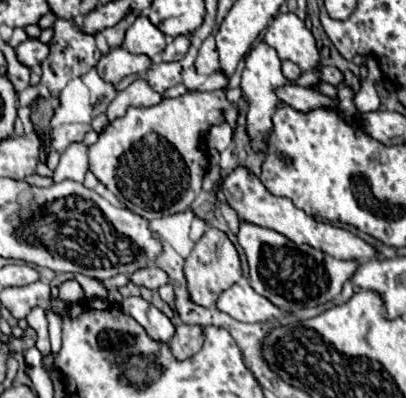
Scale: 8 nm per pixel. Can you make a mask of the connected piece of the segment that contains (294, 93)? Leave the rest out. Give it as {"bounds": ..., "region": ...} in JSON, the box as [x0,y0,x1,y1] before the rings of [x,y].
{"bounds":[275,84,335,112],"region":[[[287,84],[283,88],[275,88],[275,94],[279,96],[279,100],[287,102],[289,106],[301,112],[307,112],[313,108],[335,108],[335,102],[331,98],[315,92],[313,88],[301,88],[301,86]]]}

